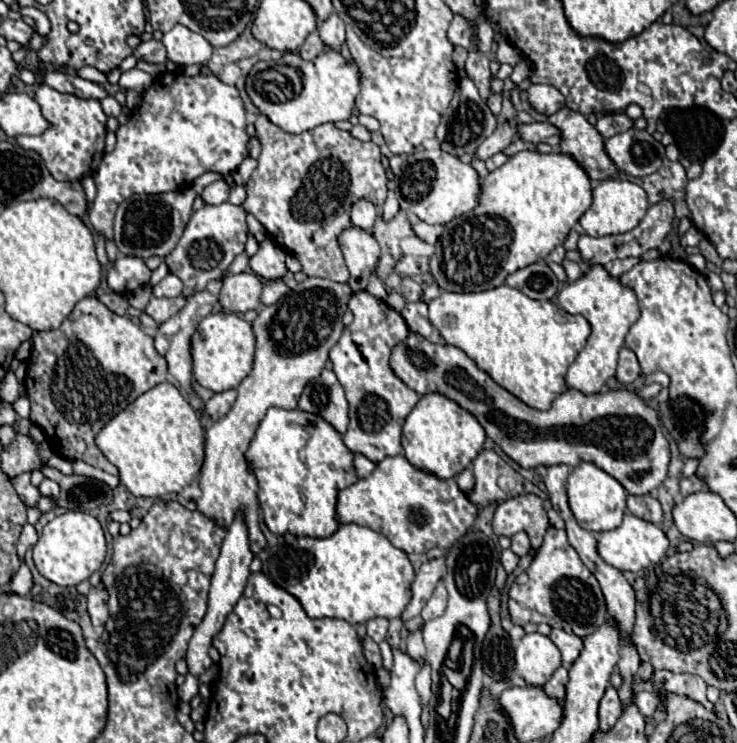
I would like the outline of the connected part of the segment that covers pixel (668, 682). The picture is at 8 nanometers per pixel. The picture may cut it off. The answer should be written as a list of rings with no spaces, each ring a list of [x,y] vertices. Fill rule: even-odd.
[[[657,670],[653,674],[653,684],[657,684],[665,692],[675,692],[675,694],[685,694],[697,702],[701,702],[705,708],[719,716],[714,710],[714,706],[706,698],[707,684],[693,674],[673,674],[667,670]]]

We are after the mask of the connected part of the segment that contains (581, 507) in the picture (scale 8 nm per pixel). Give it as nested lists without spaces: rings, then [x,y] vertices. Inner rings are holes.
[[[583,462],[571,470],[569,480],[567,480],[567,494],[569,494],[569,506],[577,518],[577,524],[591,532],[617,528],[627,512],[625,488],[613,476],[609,476],[607,472],[603,472],[591,462]]]

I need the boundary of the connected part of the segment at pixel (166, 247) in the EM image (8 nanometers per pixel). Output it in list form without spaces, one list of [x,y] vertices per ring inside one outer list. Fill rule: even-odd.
[[[205,172],[201,178],[197,178],[191,186],[187,186],[183,190],[155,194],[155,196],[135,194],[129,200],[123,200],[115,214],[115,232],[113,232],[113,240],[119,248],[119,256],[139,256],[141,260],[147,260],[149,256],[165,258],[175,248],[175,244],[179,242],[179,238],[189,222],[195,196],[199,196],[201,190],[215,180],[227,180],[229,186],[235,184],[231,174],[223,176],[223,174],[215,174],[215,172]]]

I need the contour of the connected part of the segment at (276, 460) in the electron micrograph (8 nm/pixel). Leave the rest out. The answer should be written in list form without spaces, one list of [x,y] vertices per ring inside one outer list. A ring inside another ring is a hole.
[[[269,408],[249,446],[247,460],[251,462],[251,468],[259,482],[257,500],[263,510],[265,524],[273,534],[291,532],[295,536],[327,538],[339,528],[335,512],[337,494],[345,486],[355,484],[359,478],[353,468],[353,452],[343,444],[341,434],[335,432],[335,428],[331,428],[331,424],[327,424],[319,414],[303,412],[299,408]]]

